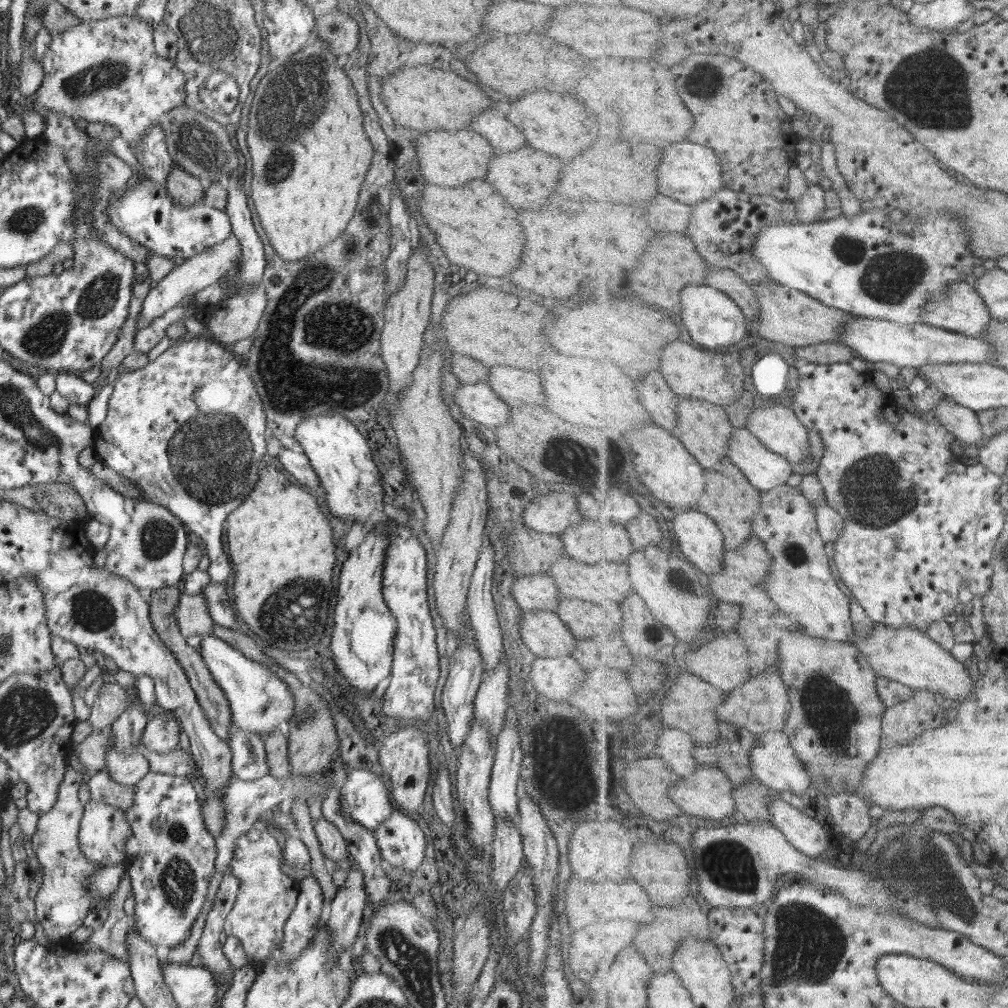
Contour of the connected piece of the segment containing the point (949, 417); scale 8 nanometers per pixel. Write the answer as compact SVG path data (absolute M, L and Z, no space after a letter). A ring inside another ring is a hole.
M944 403L938 404L936 414L940 418L940 422L954 432L957 437L970 444L982 447L982 441L986 438L986 430L978 411L964 406L959 403Z

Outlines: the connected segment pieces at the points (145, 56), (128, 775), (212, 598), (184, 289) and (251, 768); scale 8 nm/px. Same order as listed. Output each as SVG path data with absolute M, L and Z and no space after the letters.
M121 14L98 21L81 21L62 33L52 36L52 42L41 59L44 78L41 87L26 97L36 110L44 113L55 110L62 116L69 116L77 121L82 118L86 122L106 123L116 126L118 134L122 134L129 145L139 144L145 136L159 122L164 113L173 108L185 105L185 74L173 65L171 60L158 56L155 51L154 30L155 22L142 20L138 14Z
M114 746L109 747L107 752L106 771L119 783L125 785L135 785L150 770L148 759L134 752L132 754L122 754Z
M209 582L209 585L203 590L205 599L209 604L209 613L215 624L224 628L238 630L238 617L234 615L234 610L228 601L225 584Z
M230 236L226 240L203 250L200 254L186 259L182 265L175 266L162 280L158 281L154 288L150 289L146 299L144 299L135 332L148 326L154 318L162 316L164 312L174 308L186 296L195 294L212 283L219 282L225 272L229 272L235 266L235 262L241 258L242 249L240 241L235 236Z
M231 720L229 747L233 752L231 767L240 780L253 781L269 774L264 738L260 733L242 731Z

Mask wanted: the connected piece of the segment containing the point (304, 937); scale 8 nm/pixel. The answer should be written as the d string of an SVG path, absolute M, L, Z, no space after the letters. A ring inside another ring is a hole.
M315 876L304 878L292 915L284 924L282 943L283 962L291 963L308 946L309 940L318 932L327 909L323 905L323 892Z

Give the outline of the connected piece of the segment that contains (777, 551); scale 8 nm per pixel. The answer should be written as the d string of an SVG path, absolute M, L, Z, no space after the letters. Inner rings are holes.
M785 484L771 491L762 491L762 495L764 509L760 511L760 516L754 518L755 532L765 540L775 558L773 574L765 582L765 587L772 593L774 600L779 604L779 609L784 609L788 615L800 621L812 636L853 642L857 632L852 618L852 599L842 590L838 578L834 576L830 556L826 552L827 540L820 530L818 507L806 496L800 485Z

